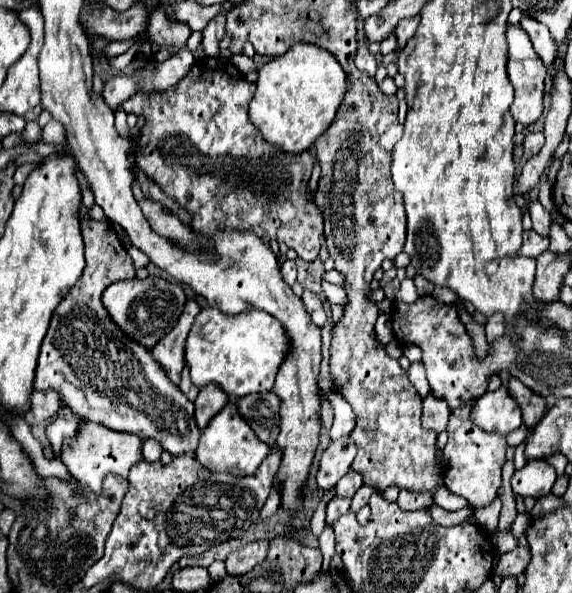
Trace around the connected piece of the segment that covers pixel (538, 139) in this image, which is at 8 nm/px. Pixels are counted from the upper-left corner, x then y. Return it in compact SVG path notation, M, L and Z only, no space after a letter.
M534 131L534 133L526 135L522 145L524 145L524 155L526 155L526 157L538 155L538 151L540 151L542 145L544 145L544 133L542 133L542 131Z

